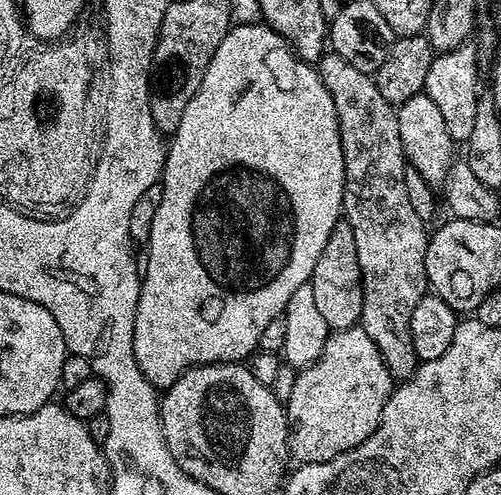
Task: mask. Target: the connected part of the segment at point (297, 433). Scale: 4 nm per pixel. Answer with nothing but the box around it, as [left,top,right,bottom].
[285,327,395,465]

